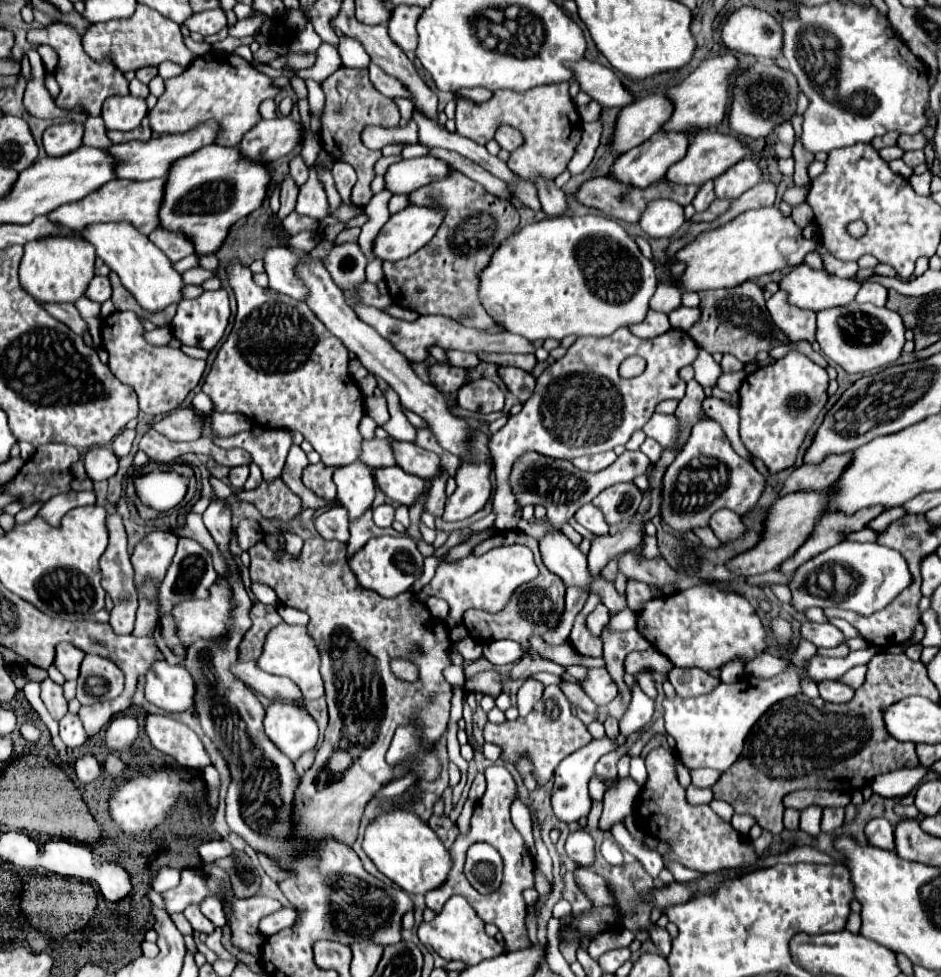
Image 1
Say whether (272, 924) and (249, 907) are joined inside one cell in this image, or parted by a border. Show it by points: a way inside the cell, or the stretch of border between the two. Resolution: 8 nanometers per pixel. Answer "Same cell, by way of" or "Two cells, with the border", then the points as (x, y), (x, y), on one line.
Two cells, with the border (266, 938), (263, 937), (261, 933), (259, 933), (259, 923), (266, 916), (269, 916), (270, 914), (273, 914), (274, 912), (281, 910), (283, 907)

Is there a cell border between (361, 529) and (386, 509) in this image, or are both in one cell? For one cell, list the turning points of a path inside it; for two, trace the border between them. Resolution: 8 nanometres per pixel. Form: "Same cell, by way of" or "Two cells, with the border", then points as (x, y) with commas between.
Two cells, with the border (372, 508), (373, 519), (376, 523), (376, 526), (379, 526), (380, 528), (392, 527)

